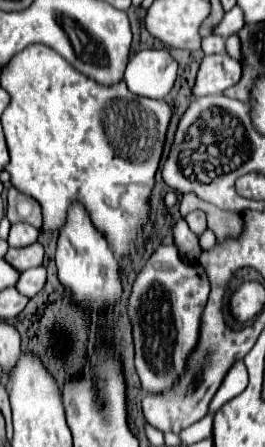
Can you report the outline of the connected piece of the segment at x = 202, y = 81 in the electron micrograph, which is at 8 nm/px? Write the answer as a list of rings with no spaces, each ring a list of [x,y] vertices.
[[[226,53],[208,55],[200,63],[192,95],[202,97],[202,95],[222,93],[224,89],[236,85],[240,77],[242,77],[242,65],[236,65],[232,57],[228,57]]]

